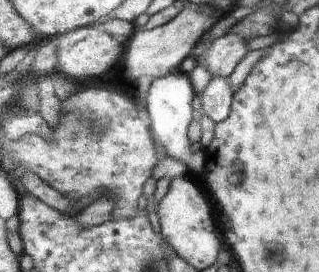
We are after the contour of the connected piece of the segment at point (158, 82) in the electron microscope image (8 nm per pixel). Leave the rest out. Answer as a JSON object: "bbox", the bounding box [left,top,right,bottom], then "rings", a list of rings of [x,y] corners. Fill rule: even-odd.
{"bbox":[142,70,205,175],"rings":[[[181,70],[171,71],[166,76],[155,78],[148,91],[142,97],[145,103],[145,109],[150,112],[151,129],[155,132],[157,146],[161,149],[161,156],[168,156],[182,161],[187,169],[188,175],[199,175],[205,170],[205,155],[193,155],[191,153],[191,143],[187,139],[187,129],[193,117],[191,101],[195,95],[193,85],[189,87],[187,74]]]}

